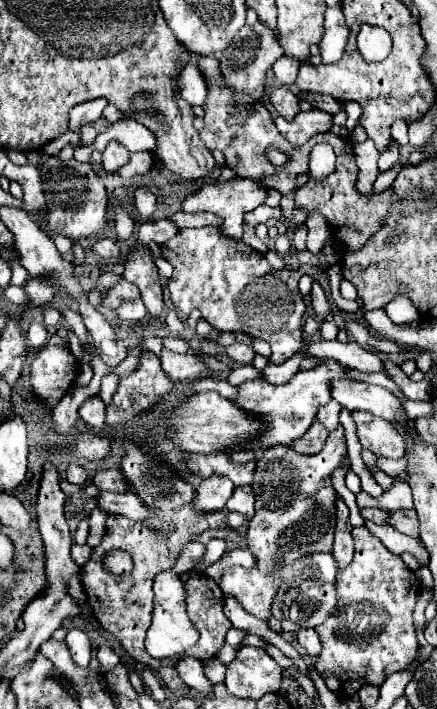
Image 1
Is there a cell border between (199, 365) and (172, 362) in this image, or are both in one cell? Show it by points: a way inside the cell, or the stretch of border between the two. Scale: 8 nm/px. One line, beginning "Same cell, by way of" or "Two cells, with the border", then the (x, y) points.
Same cell, by way of (185, 365)

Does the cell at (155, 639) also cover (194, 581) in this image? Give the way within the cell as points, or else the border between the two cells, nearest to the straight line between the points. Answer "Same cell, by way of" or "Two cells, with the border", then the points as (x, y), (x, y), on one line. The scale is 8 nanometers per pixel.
Two cells, with the border (186, 656), (186, 652), (193, 645), (197, 644), (200, 633), (191, 621), (187, 611), (186, 589), (182, 574), (190, 570), (199, 569)

